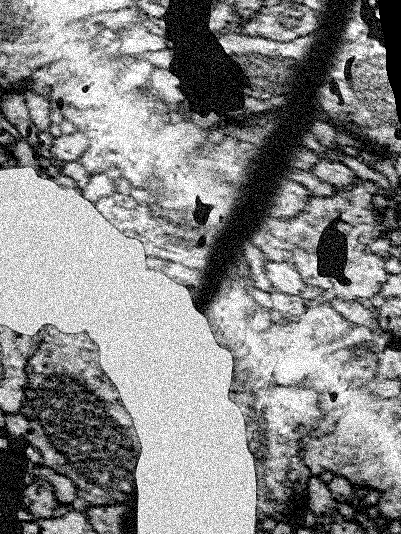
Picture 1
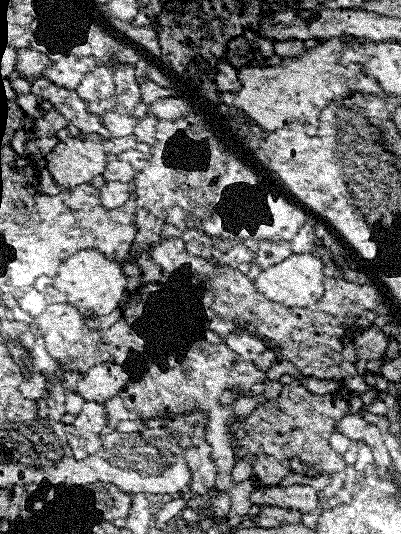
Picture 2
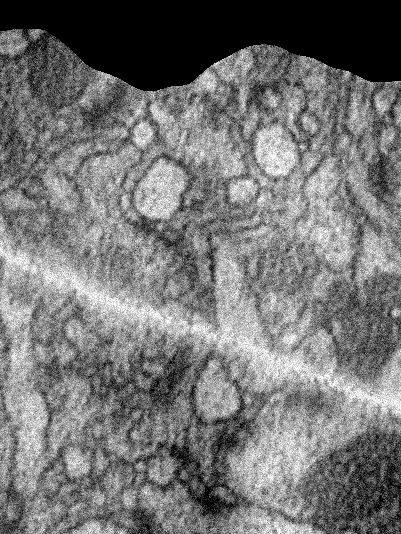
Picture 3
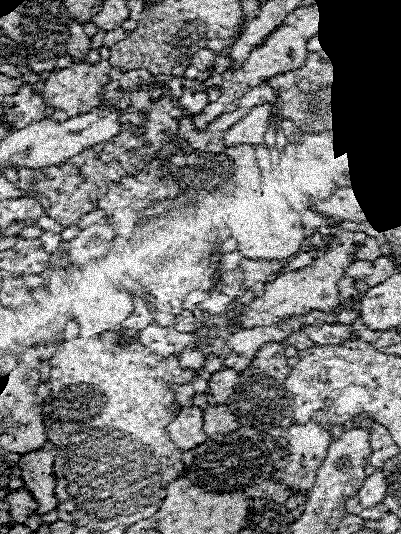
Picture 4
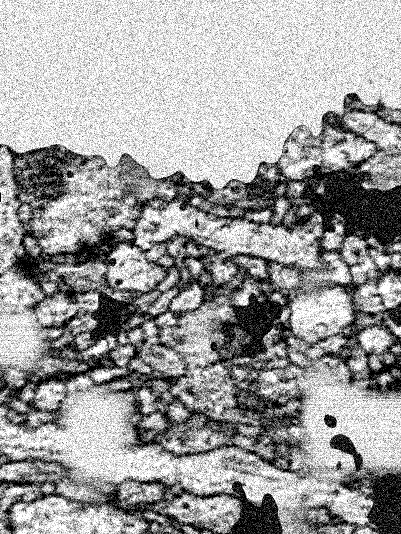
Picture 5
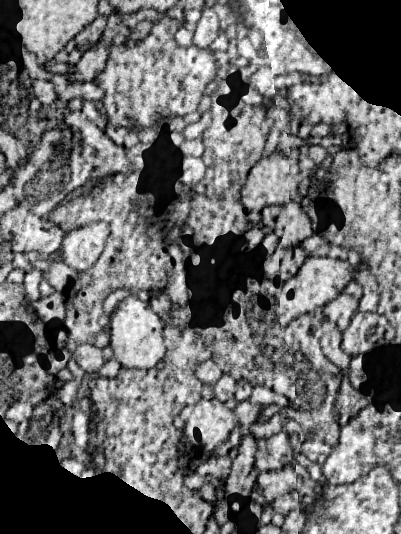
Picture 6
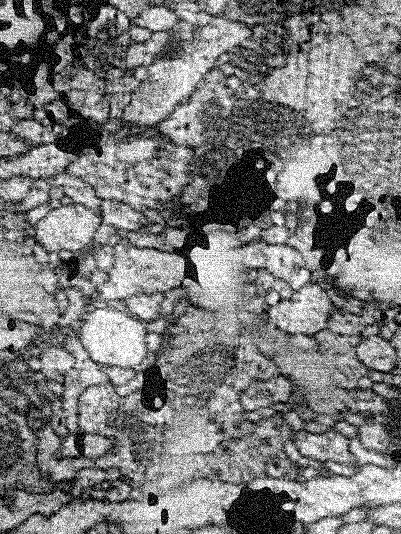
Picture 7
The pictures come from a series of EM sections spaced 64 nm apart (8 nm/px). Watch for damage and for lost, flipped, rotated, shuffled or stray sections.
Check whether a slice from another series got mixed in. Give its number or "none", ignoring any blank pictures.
none

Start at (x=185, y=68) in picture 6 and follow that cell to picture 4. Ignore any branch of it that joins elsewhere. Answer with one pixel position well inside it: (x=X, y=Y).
(x=9, y=211)

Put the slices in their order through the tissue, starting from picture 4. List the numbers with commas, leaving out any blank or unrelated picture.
4, 7, 5, 3, 1, 2, 6

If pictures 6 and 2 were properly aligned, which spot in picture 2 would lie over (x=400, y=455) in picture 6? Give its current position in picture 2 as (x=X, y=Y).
(x=178, y=59)

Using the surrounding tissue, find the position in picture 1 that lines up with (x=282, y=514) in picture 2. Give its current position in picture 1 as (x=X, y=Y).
(x=82, y=30)

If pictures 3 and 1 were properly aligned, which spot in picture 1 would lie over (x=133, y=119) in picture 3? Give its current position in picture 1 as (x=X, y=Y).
(x=354, y=165)

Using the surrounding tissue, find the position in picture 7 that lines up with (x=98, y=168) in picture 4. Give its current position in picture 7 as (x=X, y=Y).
(x=228, y=459)

